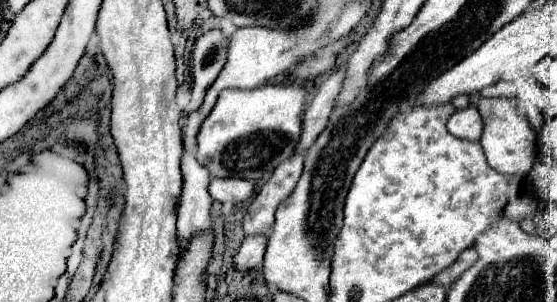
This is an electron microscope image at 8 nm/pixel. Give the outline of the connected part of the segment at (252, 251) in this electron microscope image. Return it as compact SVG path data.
M260 235L246 237L242 241L238 253L232 259L232 267L238 271L258 269L262 259L264 259L264 247L266 247L266 239L260 239Z

